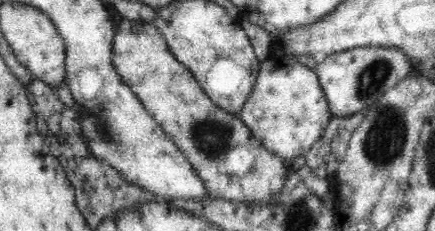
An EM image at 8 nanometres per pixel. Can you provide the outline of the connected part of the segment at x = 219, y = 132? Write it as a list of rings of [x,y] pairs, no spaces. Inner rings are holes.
[[[122,19],[115,29],[112,62],[118,76],[138,95],[146,111],[186,155],[209,194],[250,206],[252,202],[268,204],[278,196],[282,186],[286,186],[286,176],[291,170],[289,161],[266,149],[242,119],[214,104],[198,84],[194,73],[168,49],[158,27],[149,22]],[[236,146],[246,146],[254,154],[251,173],[242,174],[242,170],[226,168],[226,158]]]

